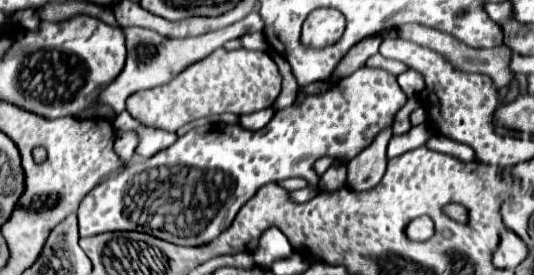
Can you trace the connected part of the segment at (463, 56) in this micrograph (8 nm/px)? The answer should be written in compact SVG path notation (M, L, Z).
M429 29L429 47L445 55L461 71L489 75L499 89L507 87L515 77L515 73L511 71L511 59L517 53L513 53L513 49L509 49L507 45L493 49L471 49L449 33Z

